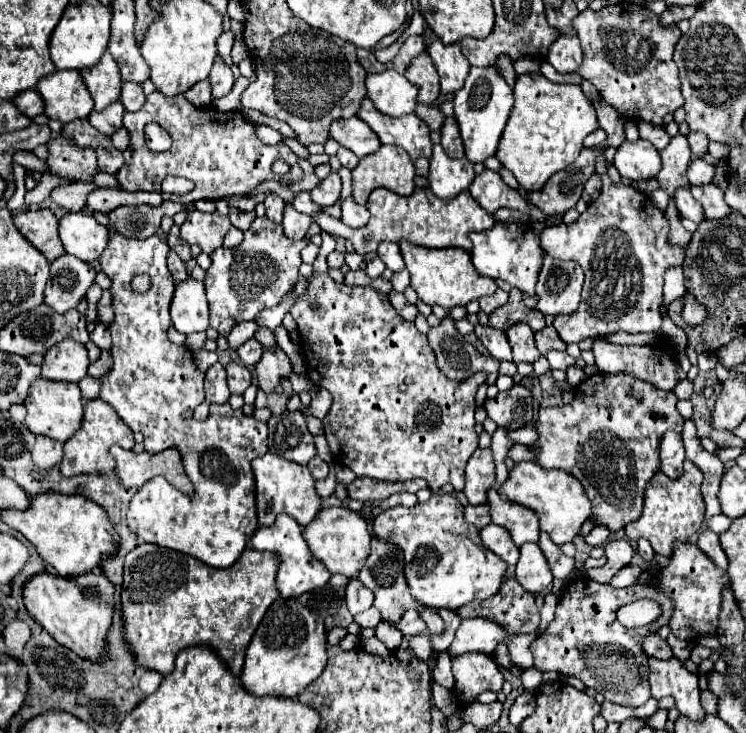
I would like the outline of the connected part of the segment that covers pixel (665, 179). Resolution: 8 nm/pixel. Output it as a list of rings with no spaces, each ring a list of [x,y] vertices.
[[[676,135],[670,139],[668,147],[664,151],[660,151],[662,157],[662,169],[658,173],[658,181],[662,185],[664,191],[670,193],[670,197],[674,197],[674,191],[680,187],[688,187],[688,177],[686,177],[686,169],[688,163],[692,159],[692,151],[688,147],[688,141],[684,135]]]

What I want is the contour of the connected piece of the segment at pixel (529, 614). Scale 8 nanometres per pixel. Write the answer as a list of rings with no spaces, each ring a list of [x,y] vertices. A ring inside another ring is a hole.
[[[506,579],[498,593],[486,601],[472,601],[458,609],[462,619],[484,617],[500,625],[508,635],[536,633],[540,613],[534,605],[534,595],[526,593],[516,579]]]

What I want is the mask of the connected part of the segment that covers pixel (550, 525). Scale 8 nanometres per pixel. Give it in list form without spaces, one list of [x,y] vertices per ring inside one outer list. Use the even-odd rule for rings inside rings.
[[[534,461],[516,463],[498,493],[512,503],[532,509],[540,519],[540,531],[548,533],[556,545],[570,543],[578,535],[582,523],[590,517],[590,499],[580,481],[562,469],[542,469]]]

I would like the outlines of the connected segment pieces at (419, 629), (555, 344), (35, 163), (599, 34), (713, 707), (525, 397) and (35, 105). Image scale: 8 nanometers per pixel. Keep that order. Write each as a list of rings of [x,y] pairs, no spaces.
[[[410,609],[410,611],[406,611],[404,617],[398,621],[398,629],[400,629],[406,637],[412,637],[412,635],[420,635],[420,633],[424,633],[426,623],[418,617],[416,609]]]
[[[552,325],[544,327],[542,331],[538,331],[534,335],[534,339],[536,339],[536,347],[538,347],[542,357],[546,357],[548,351],[552,351],[552,349],[560,349],[560,351],[566,349],[566,343],[558,337],[558,333],[556,333],[556,329]]]
[[[18,151],[18,153],[14,153],[14,163],[18,163],[18,165],[22,165],[24,169],[28,169],[28,171],[46,171],[48,169],[48,165],[46,165],[46,161],[40,161],[34,153],[30,153],[30,151]]]
[[[618,3],[600,11],[582,11],[574,19],[574,29],[584,51],[578,75],[588,79],[600,97],[622,117],[662,125],[666,113],[674,113],[684,105],[678,67],[672,61],[674,45],[682,35],[676,25],[662,27],[658,15],[644,5]]]
[[[710,689],[702,691],[702,705],[704,705],[706,713],[718,715],[718,695],[714,695]]]
[[[514,385],[510,391],[500,391],[494,399],[486,399],[484,409],[498,427],[518,429],[532,421],[534,401],[524,385]]]
[[[32,89],[32,91],[22,91],[18,93],[18,97],[14,97],[12,101],[26,117],[36,117],[36,115],[42,115],[44,113],[44,101],[40,99],[40,95]]]

